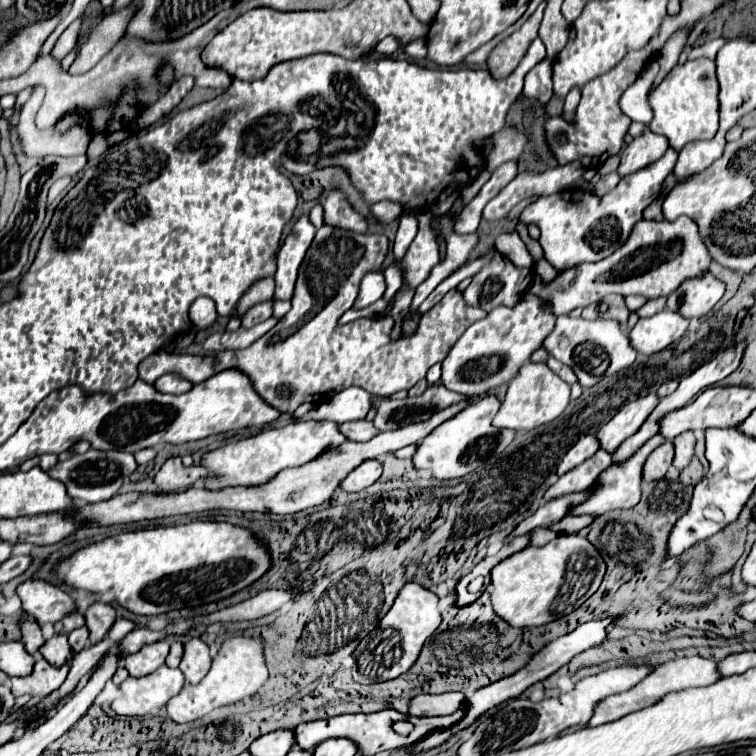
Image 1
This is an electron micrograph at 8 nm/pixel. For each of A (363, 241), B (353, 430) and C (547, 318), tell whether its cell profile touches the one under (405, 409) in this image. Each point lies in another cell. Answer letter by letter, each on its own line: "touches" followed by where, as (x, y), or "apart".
A: touches (381, 397)
B: touches (375, 426)
C: touches (455, 390)

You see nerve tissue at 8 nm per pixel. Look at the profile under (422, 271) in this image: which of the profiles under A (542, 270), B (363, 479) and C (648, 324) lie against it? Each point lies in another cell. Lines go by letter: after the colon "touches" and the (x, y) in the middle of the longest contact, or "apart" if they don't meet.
A: apart
B: apart
C: apart

